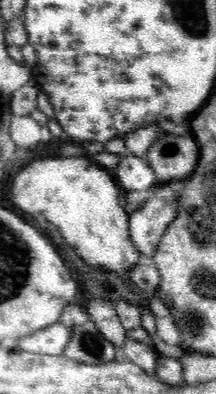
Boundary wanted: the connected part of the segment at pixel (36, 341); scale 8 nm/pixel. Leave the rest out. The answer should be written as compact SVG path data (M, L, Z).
M59 321L46 330L42 329L21 338L18 344L23 351L54 356L63 354L70 339L71 331Z

